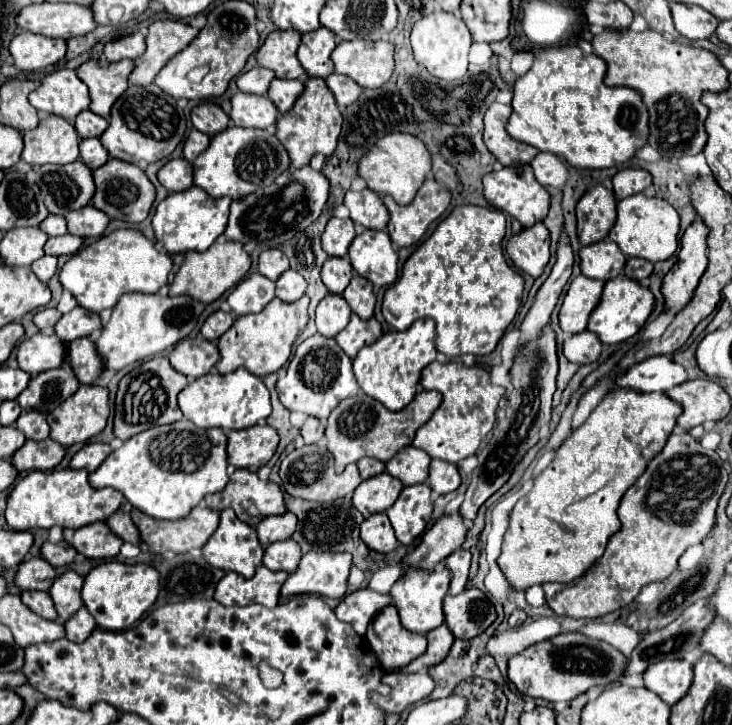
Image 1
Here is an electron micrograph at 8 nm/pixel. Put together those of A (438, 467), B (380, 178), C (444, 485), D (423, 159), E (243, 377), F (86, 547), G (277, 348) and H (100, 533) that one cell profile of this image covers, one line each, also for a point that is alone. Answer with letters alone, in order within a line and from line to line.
A C
B D
E
F H
G

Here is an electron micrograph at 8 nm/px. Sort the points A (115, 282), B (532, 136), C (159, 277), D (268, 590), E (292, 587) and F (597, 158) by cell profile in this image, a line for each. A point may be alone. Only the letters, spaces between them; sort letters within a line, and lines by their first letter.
A C
B F
D
E

